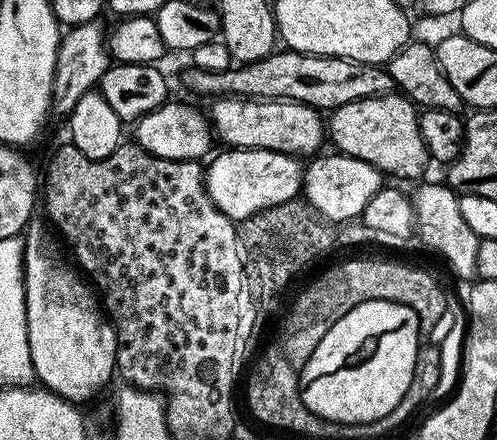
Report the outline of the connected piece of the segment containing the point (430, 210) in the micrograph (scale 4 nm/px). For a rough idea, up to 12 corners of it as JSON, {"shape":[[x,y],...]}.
{"shape":[[446,183],[413,193],[415,232],[461,280],[477,274],[481,239]]}

